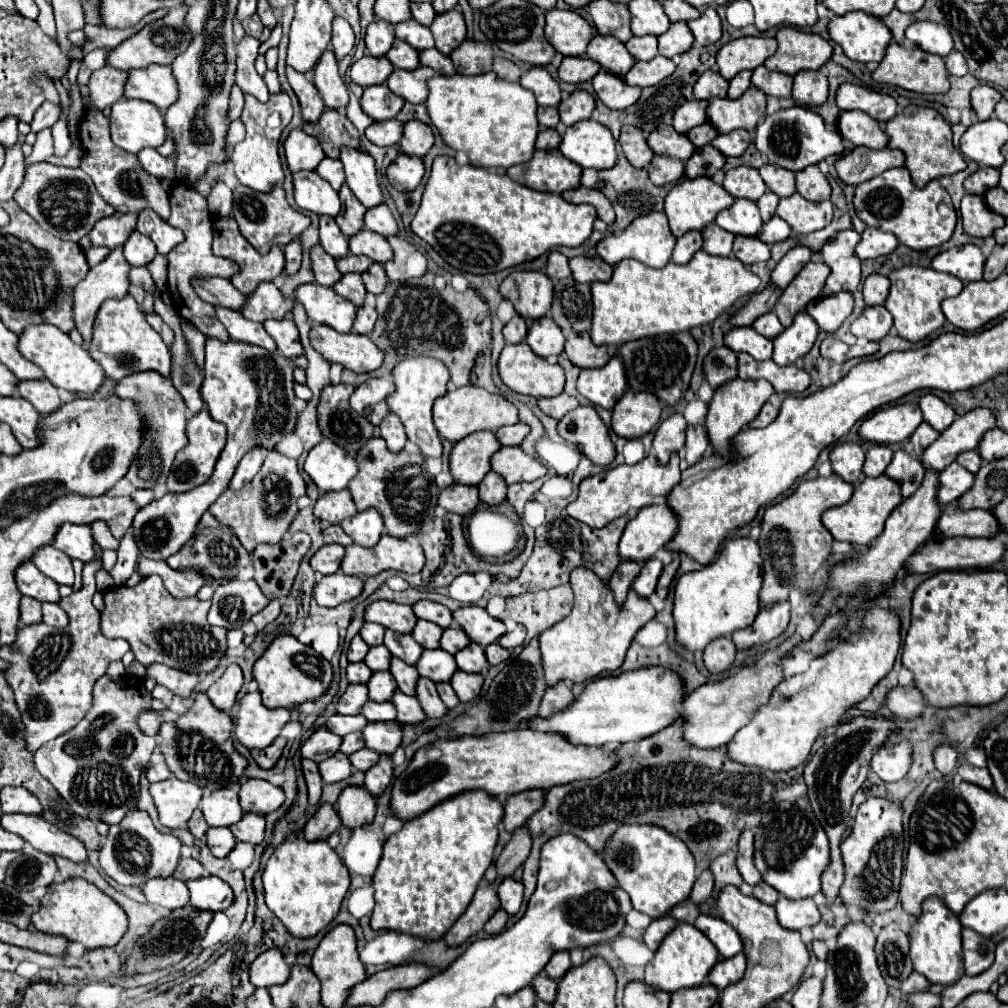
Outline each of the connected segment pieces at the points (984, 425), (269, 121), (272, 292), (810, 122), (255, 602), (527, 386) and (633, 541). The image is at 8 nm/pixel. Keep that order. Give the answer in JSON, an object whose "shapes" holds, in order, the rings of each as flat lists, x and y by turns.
{"shapes":[[[976,407,966,415,956,417,954,423,948,429,944,429,940,437,924,451,920,461,928,469,942,471,950,463,954,463,962,451,978,449,984,433,994,427,996,415,986,407]],[[284,89,280,93,270,95,266,103,256,101,256,97,252,95,244,95,244,109,242,109,240,119,246,127,246,139,238,143,232,151,230,161,234,165,234,173,242,185,256,189,256,191,268,191,276,183,284,181,284,171,282,171,280,157,278,157,278,139,284,127,292,121,290,97]],[[264,281,254,289,254,293,246,295,240,313,246,319,262,323,266,319,284,319,286,313,290,313,290,309,292,309,292,301,284,299,274,283]],[[790,107,780,109,774,115,768,115,758,127,756,127,756,147,760,153,768,157,770,163,780,165,790,171,802,171,808,165,816,165,818,161,840,155,844,151,842,137,836,131,828,131,824,125,824,119,818,113,812,113,804,107]],[[232,579,216,587,208,623,224,629,236,629,266,605,268,599,264,597,256,581]],[[528,343,506,345,498,359,498,373,506,387,532,397,554,397,564,391,564,371,540,359]],[[668,503,644,507,634,519,628,521,624,535,620,539,622,561,650,559,654,553,676,535,678,519]]]}

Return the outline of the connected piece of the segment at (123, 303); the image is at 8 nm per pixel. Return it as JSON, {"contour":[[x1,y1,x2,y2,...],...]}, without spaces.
{"contour":[[128,293,122,299,108,299,100,305,96,321,94,321,94,335,88,347,90,355,102,365,108,377,122,379,136,371,154,369,162,375,170,375,170,351,164,345,162,337,148,325,146,315,140,311,136,299]]}

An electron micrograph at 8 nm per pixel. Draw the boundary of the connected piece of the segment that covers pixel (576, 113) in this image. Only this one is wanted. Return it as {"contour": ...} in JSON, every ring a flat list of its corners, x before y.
{"contour":[[574,91,568,99,564,99,558,105,558,109,560,109,562,123,568,127,578,121,590,119,590,115,594,111,594,97,588,91]]}

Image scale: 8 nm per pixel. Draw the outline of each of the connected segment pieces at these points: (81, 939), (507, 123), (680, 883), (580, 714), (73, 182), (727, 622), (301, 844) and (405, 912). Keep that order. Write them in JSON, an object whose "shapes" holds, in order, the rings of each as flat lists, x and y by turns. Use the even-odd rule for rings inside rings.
{"shapes":[[[68,879,62,883,52,883,46,889,46,895,40,899,40,909,30,917,32,925,38,931,62,935,68,941,78,941,86,949,112,947,120,941,128,929,128,919,124,909,106,893,96,889,96,885,84,879]],[[436,73,428,81,428,115,440,137,454,151,464,151,476,167,512,167,526,163,534,155,534,141,538,135,536,99,530,91,524,91,520,83,508,83,498,79,496,73,484,75,440,75]],[[620,827,604,847,604,859,618,879,618,885,630,895,634,909,650,915,652,919,668,915,674,905,686,901,696,881,696,863,690,849,684,845,684,841,660,827]],[[648,667,638,671,626,671,612,677,594,679,586,685,586,689,576,697,568,709,556,711,552,717,530,717,520,725,520,729,534,731,552,731,562,733,574,745,594,745,600,747,604,743,628,743,636,739,644,739,664,727,668,727,676,717,678,709,674,703,684,699,682,679,664,669,664,667]],[[52,163,28,165,24,181,20,189,16,189,14,199,26,213,30,213,38,221,42,229,74,243,78,243,84,235,88,235,88,231,94,227,98,219,114,213,114,209,98,195,96,187,92,185,92,179,80,167,72,169],[46,189,48,193,44,193]],[[732,537,726,541,714,563,704,569,684,573,674,589,674,627,676,641,690,653,702,651,708,643,720,637,730,637,738,629,746,629,754,623,762,587,762,557,760,547,750,537]],[[296,835,292,841,284,839,274,849,264,867,262,881,266,891,266,905,294,937,314,937,318,931,322,931,336,917,350,887,348,869,342,865,340,857,328,845,328,841,308,841,304,835]],[[464,791,456,797,448,797,444,803,434,805,426,813,406,821,400,831,390,835,384,843,384,853,380,865,374,873,374,911,372,929,392,929,416,937,426,937,426,941,440,939,452,923,464,913,466,905,492,863,492,853,498,843,498,825,504,819,504,805,484,791]]]}

